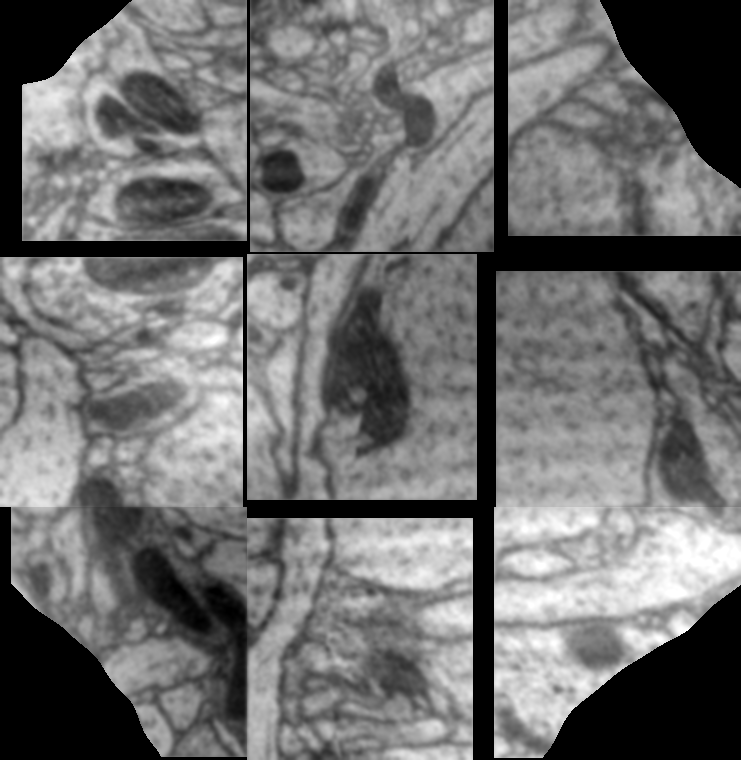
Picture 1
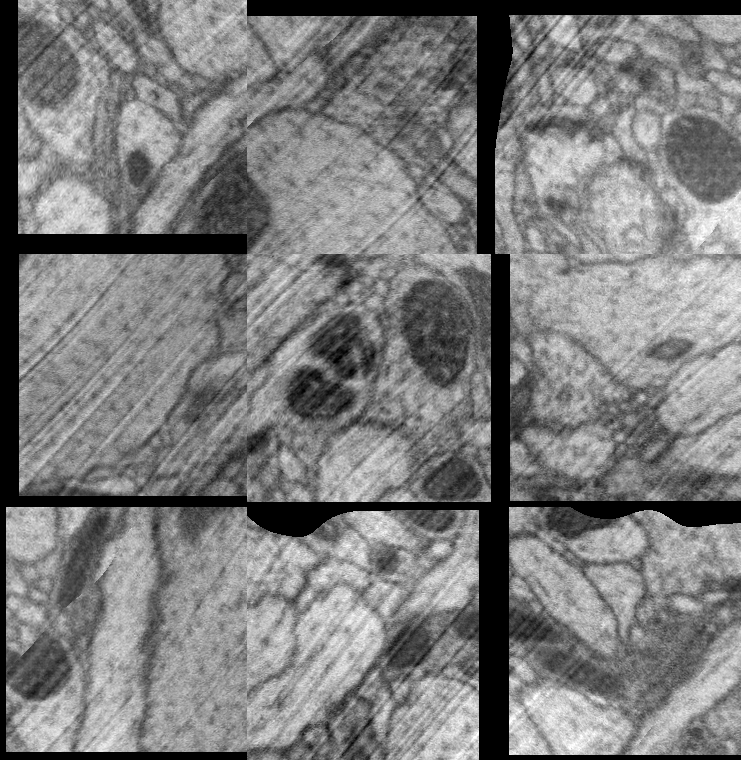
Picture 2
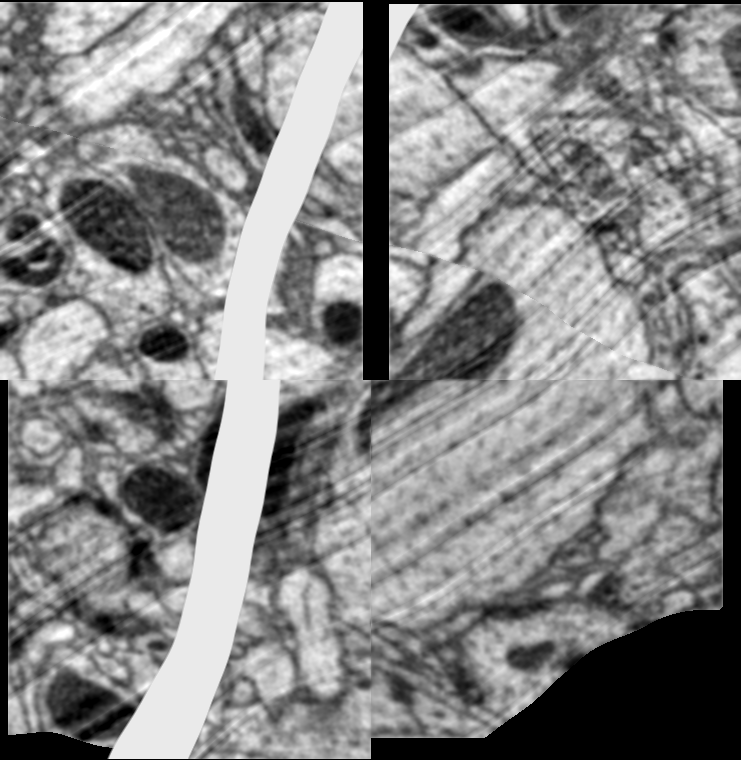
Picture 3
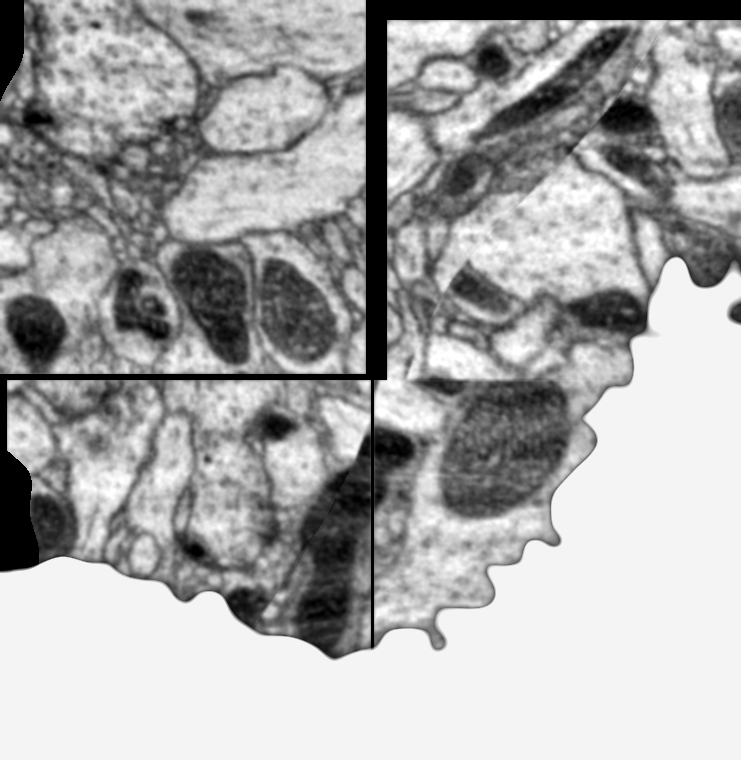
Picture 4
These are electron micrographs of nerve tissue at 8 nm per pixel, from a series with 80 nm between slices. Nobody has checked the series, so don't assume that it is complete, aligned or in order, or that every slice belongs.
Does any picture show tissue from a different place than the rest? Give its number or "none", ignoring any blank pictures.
none

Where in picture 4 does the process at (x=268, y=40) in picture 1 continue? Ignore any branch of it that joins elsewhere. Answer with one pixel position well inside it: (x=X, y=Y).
(x=144, y=556)

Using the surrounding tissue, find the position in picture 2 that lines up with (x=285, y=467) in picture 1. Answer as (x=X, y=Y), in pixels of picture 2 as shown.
(x=242, y=71)

